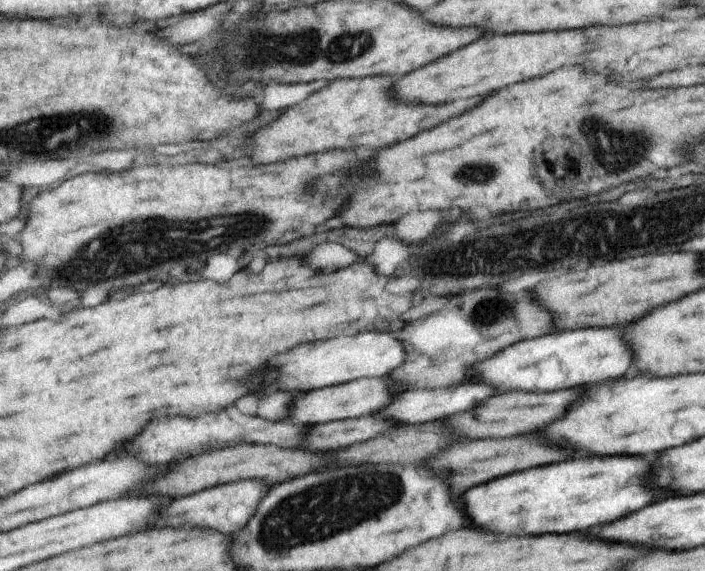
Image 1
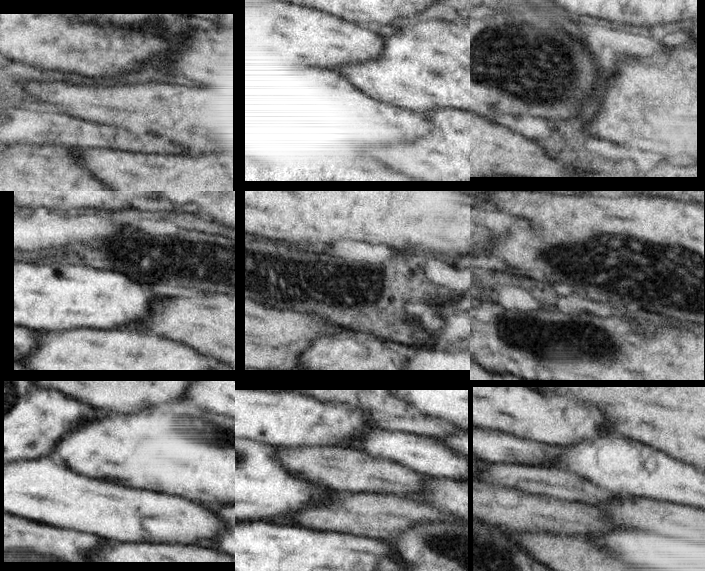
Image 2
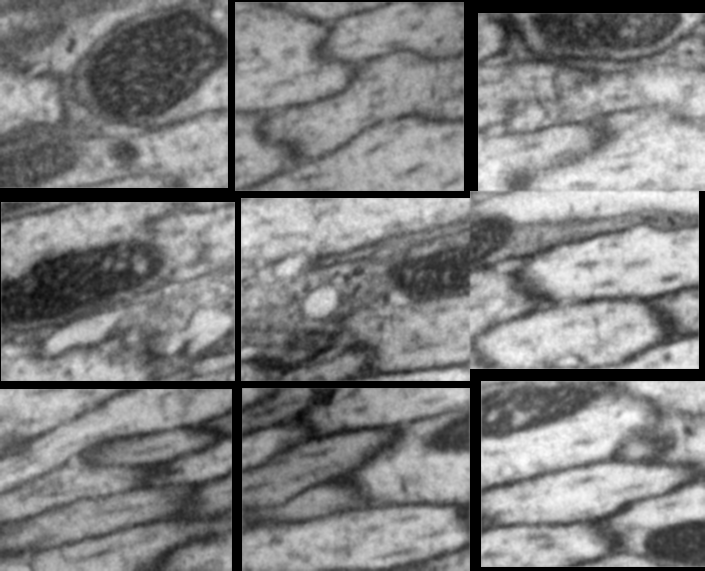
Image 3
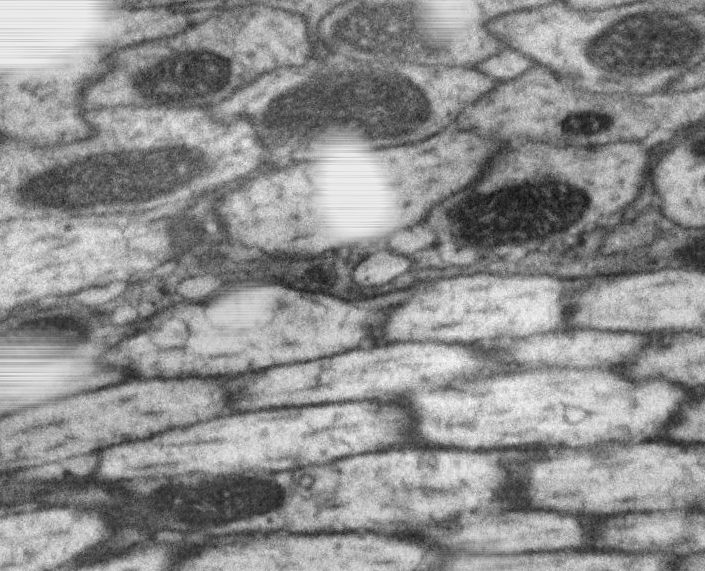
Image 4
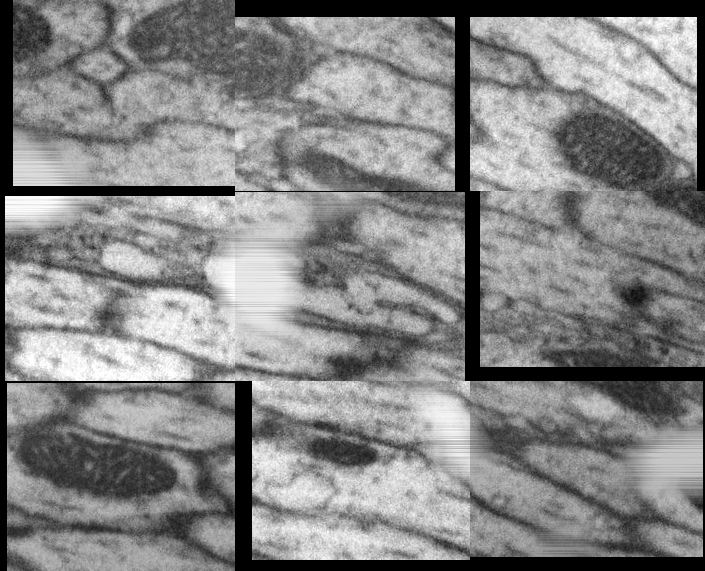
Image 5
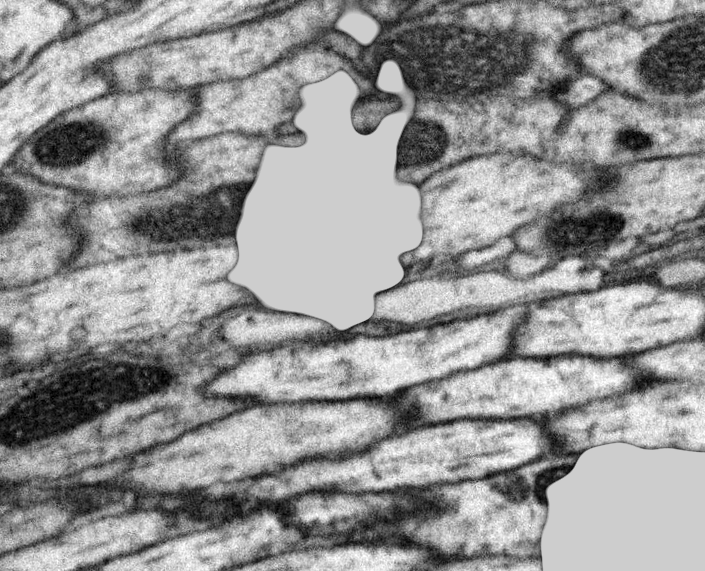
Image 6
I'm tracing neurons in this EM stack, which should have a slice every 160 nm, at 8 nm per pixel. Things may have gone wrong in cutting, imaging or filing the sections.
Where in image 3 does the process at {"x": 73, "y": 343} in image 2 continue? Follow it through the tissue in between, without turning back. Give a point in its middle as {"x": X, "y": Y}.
{"x": 578, "y": 337}

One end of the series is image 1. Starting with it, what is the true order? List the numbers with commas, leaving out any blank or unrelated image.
1, 2, 3, 5, 6, 4

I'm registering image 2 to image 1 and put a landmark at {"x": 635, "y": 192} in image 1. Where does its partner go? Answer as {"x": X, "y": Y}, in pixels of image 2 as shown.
{"x": 133, "y": 221}

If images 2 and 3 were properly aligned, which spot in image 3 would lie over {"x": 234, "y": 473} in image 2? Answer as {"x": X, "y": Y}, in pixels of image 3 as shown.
{"x": 546, "y": 442}

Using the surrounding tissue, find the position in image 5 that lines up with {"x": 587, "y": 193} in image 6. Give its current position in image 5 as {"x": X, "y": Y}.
{"x": 142, "y": 175}

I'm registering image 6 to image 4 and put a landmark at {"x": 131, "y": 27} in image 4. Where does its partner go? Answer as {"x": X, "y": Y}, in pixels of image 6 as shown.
{"x": 146, "y": 78}

